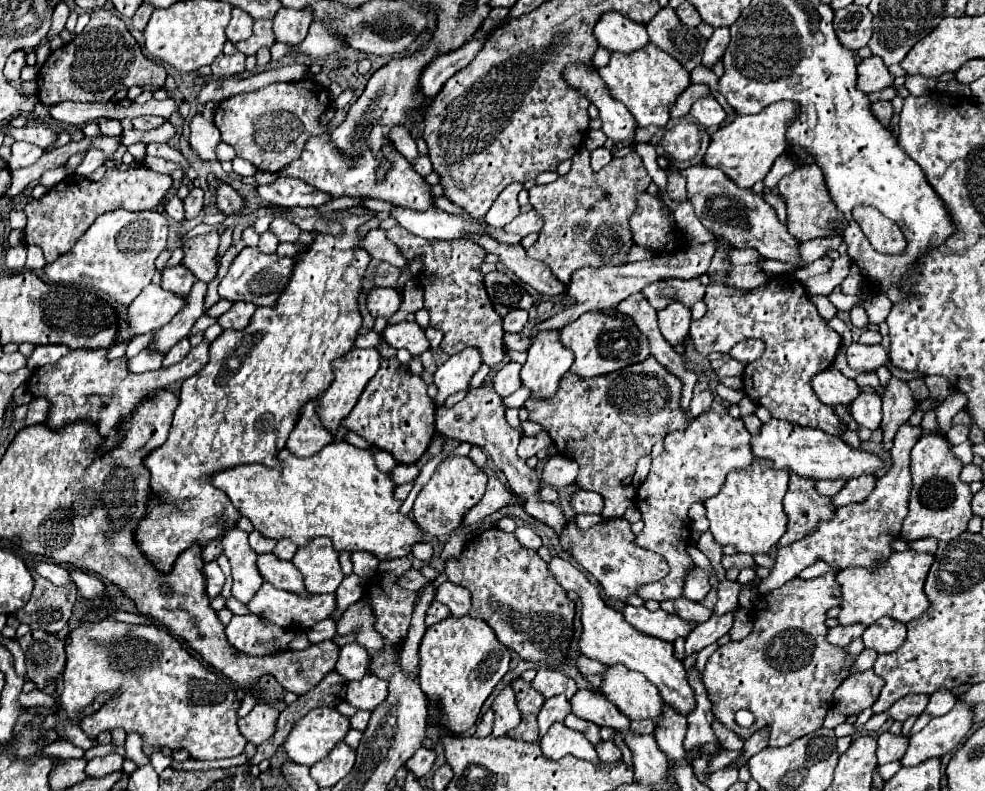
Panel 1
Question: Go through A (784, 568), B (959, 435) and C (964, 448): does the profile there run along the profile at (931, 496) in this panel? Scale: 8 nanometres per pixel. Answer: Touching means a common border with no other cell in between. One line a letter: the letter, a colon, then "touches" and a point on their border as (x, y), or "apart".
A: touches (911, 485)
B: touches (948, 440)
C: touches (956, 456)

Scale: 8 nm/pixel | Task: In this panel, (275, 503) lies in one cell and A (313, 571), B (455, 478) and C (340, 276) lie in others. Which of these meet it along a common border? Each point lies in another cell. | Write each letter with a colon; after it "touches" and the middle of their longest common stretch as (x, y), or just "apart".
A: touches (320, 536)
B: touches (418, 525)
C: touches (236, 466)

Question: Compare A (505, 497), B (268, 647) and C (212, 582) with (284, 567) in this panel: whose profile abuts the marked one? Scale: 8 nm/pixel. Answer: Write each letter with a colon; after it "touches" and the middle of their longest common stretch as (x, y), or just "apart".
A: apart
B: apart
C: apart

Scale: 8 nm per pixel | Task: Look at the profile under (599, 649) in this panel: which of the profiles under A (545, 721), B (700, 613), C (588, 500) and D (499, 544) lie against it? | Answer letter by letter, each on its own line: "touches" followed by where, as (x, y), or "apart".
A: apart
B: apart
C: apart
D: touches (555, 578)

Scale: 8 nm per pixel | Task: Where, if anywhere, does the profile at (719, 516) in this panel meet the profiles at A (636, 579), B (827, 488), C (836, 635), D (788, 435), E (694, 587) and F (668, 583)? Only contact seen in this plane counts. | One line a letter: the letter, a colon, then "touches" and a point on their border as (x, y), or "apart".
A: apart
B: apart
C: apart
D: touches (772, 463)
E: apart
F: touches (725, 479)

